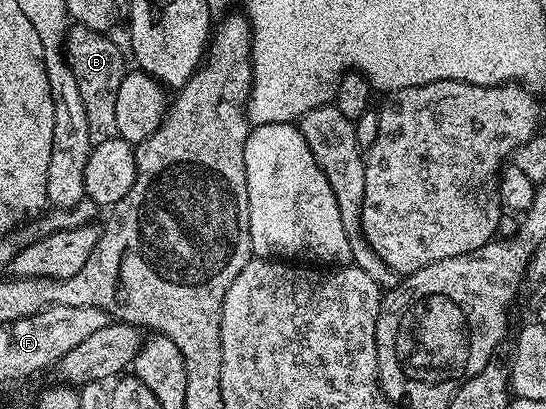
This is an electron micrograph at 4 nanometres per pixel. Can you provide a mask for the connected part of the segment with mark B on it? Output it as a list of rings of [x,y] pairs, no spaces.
[[[71,25],[66,31],[66,62],[72,68],[72,76],[76,76],[76,84],[80,84],[80,100],[84,100],[84,108],[88,112],[88,132],[91,143],[103,142],[118,137],[116,128],[116,95],[120,93],[120,80],[128,72],[128,65],[122,59],[122,50],[106,38],[103,31],[93,30],[87,26]]]

